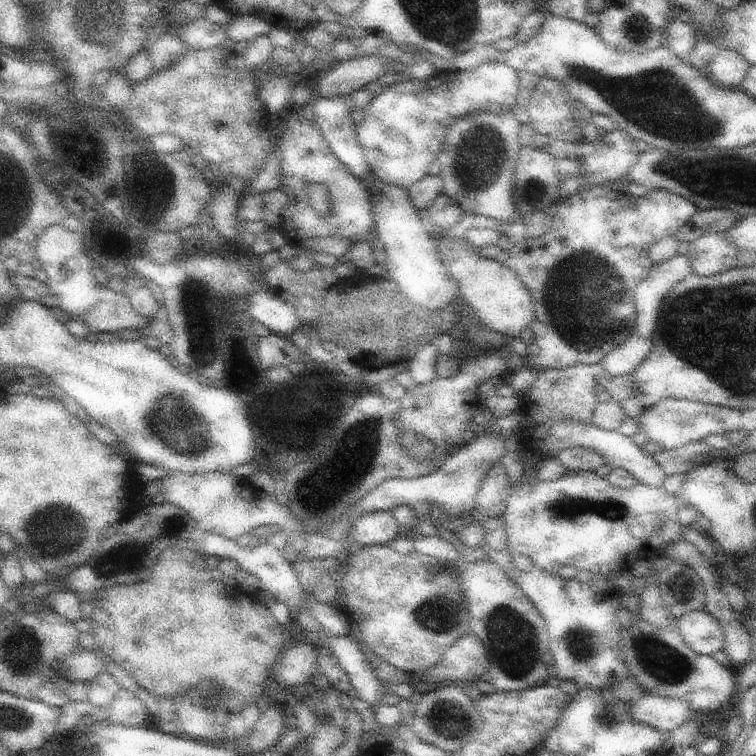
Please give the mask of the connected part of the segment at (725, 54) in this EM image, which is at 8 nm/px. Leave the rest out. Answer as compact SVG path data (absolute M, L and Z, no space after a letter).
M725 48L719 50L719 54L715 54L713 62L707 68L707 74L715 84L721 84L725 88L739 88L749 68L751 64L741 54Z

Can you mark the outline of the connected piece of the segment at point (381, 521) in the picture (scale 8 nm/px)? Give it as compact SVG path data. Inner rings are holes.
M391 512L363 514L353 522L351 532L349 532L353 542L357 542L361 546L373 546L373 544L389 546L401 534L403 534L403 530Z

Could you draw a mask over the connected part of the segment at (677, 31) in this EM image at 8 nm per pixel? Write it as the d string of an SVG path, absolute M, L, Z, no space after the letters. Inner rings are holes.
M673 16L671 22L669 22L667 32L669 34L667 34L665 44L673 50L673 54L677 58L681 58L685 64L691 64L689 58L691 58L693 48L697 46L697 40L699 40L695 26L691 22L689 24L681 22L681 20L677 20L677 16Z

